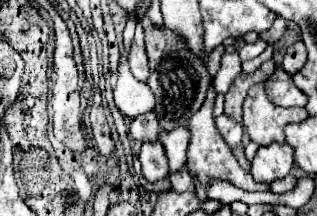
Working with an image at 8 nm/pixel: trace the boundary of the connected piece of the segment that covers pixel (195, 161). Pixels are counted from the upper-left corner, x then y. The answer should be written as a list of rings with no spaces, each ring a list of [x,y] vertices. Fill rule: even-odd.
[[[214,86],[208,88],[208,96],[202,104],[202,108],[190,118],[188,122],[188,130],[190,130],[190,144],[188,144],[188,172],[192,174],[192,178],[200,180],[200,184],[204,186],[204,190],[208,190],[210,186],[210,180],[218,178],[218,180],[228,180],[234,184],[234,186],[241,188],[243,190],[248,190],[248,192],[255,191],[269,191],[269,184],[258,183],[252,176],[250,172],[242,170],[234,158],[234,154],[230,152],[230,148],[224,144],[222,136],[218,134],[216,130],[216,124],[214,124],[214,118],[212,118],[212,106],[214,106],[214,98],[216,98],[216,92],[214,92]]]

